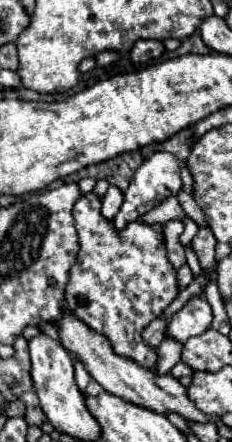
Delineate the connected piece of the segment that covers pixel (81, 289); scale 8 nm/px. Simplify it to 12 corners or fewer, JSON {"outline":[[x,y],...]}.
{"outline":[[93,191],[67,309],[155,369],[141,333],[181,291],[163,225],[125,229]]}

